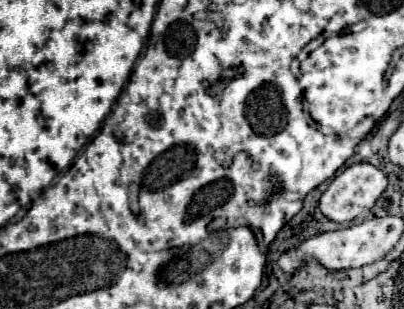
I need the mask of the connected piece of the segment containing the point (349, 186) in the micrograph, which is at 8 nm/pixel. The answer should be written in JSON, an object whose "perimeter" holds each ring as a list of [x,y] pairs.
{"perimeter":[[[370,163],[348,165],[344,171],[340,171],[332,179],[328,189],[322,193],[320,211],[324,213],[324,217],[328,217],[334,223],[350,223],[374,207],[374,203],[378,201],[378,197],[382,195],[386,185],[388,185],[386,175],[380,169],[376,169],[374,165],[370,165]]]}

